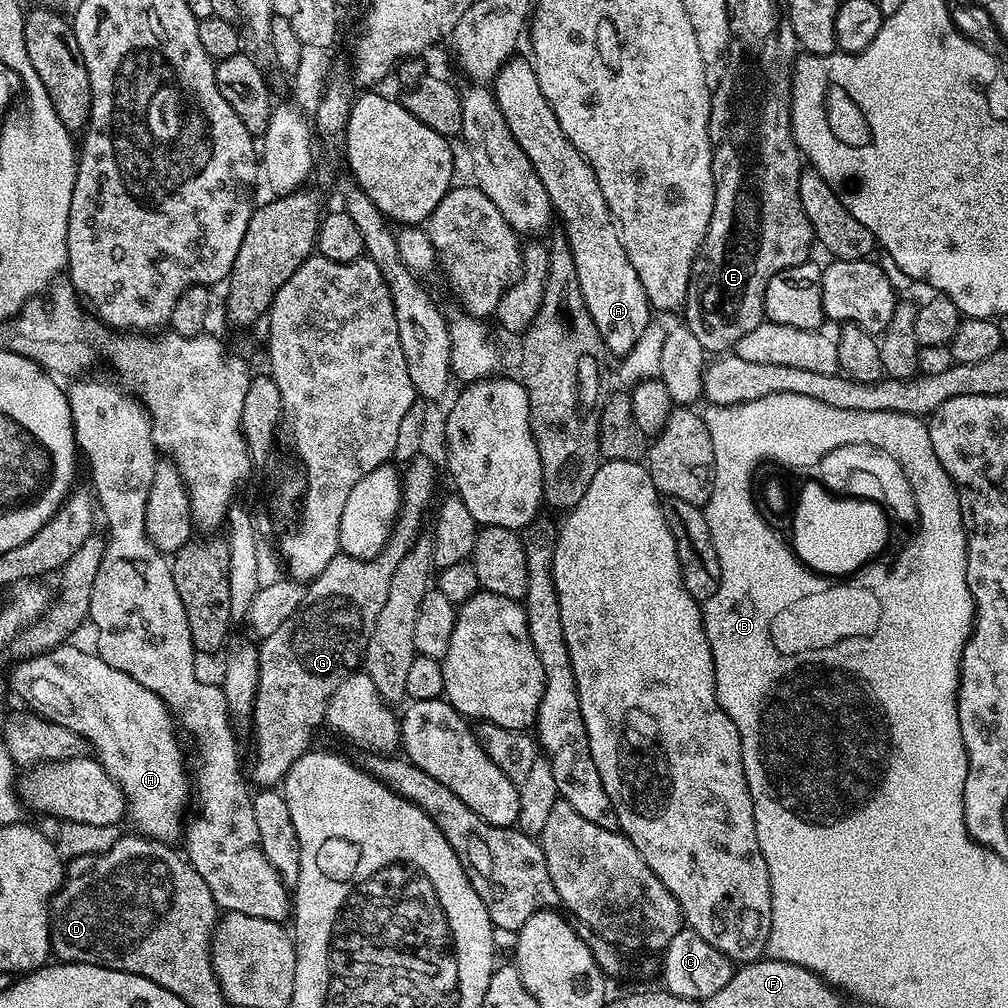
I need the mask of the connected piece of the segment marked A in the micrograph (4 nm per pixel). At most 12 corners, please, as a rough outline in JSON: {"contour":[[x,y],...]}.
{"contour":[[531,59],[494,95],[572,251],[584,305],[623,358],[650,305]]}

